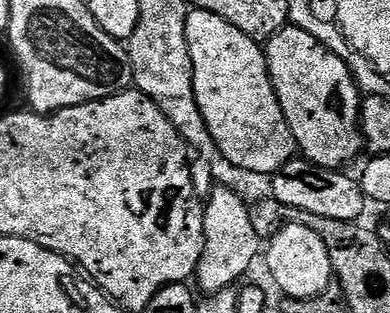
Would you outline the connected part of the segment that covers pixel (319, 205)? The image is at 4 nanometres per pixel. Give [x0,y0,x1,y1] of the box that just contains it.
[272,158,367,221]

